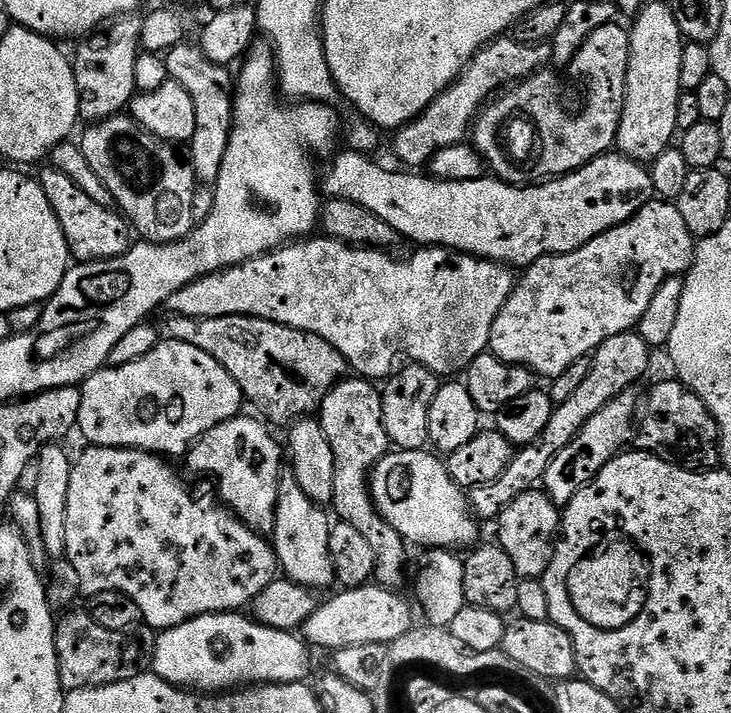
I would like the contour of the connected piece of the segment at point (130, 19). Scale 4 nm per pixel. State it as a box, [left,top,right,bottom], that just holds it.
[70,14,143,122]

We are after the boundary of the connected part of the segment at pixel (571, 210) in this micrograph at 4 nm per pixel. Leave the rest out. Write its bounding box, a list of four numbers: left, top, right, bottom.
[322,150,654,270]

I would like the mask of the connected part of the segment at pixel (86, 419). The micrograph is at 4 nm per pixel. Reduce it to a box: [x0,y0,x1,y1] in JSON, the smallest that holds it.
[76,339,246,457]

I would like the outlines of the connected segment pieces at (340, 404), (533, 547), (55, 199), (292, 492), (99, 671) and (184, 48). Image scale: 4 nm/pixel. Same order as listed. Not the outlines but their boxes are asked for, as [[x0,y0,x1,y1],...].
[[318,378,406,589],[495,490,562,578],[38,166,133,261],[270,474,336,590],[56,610,157,693],[163,42,234,186]]

